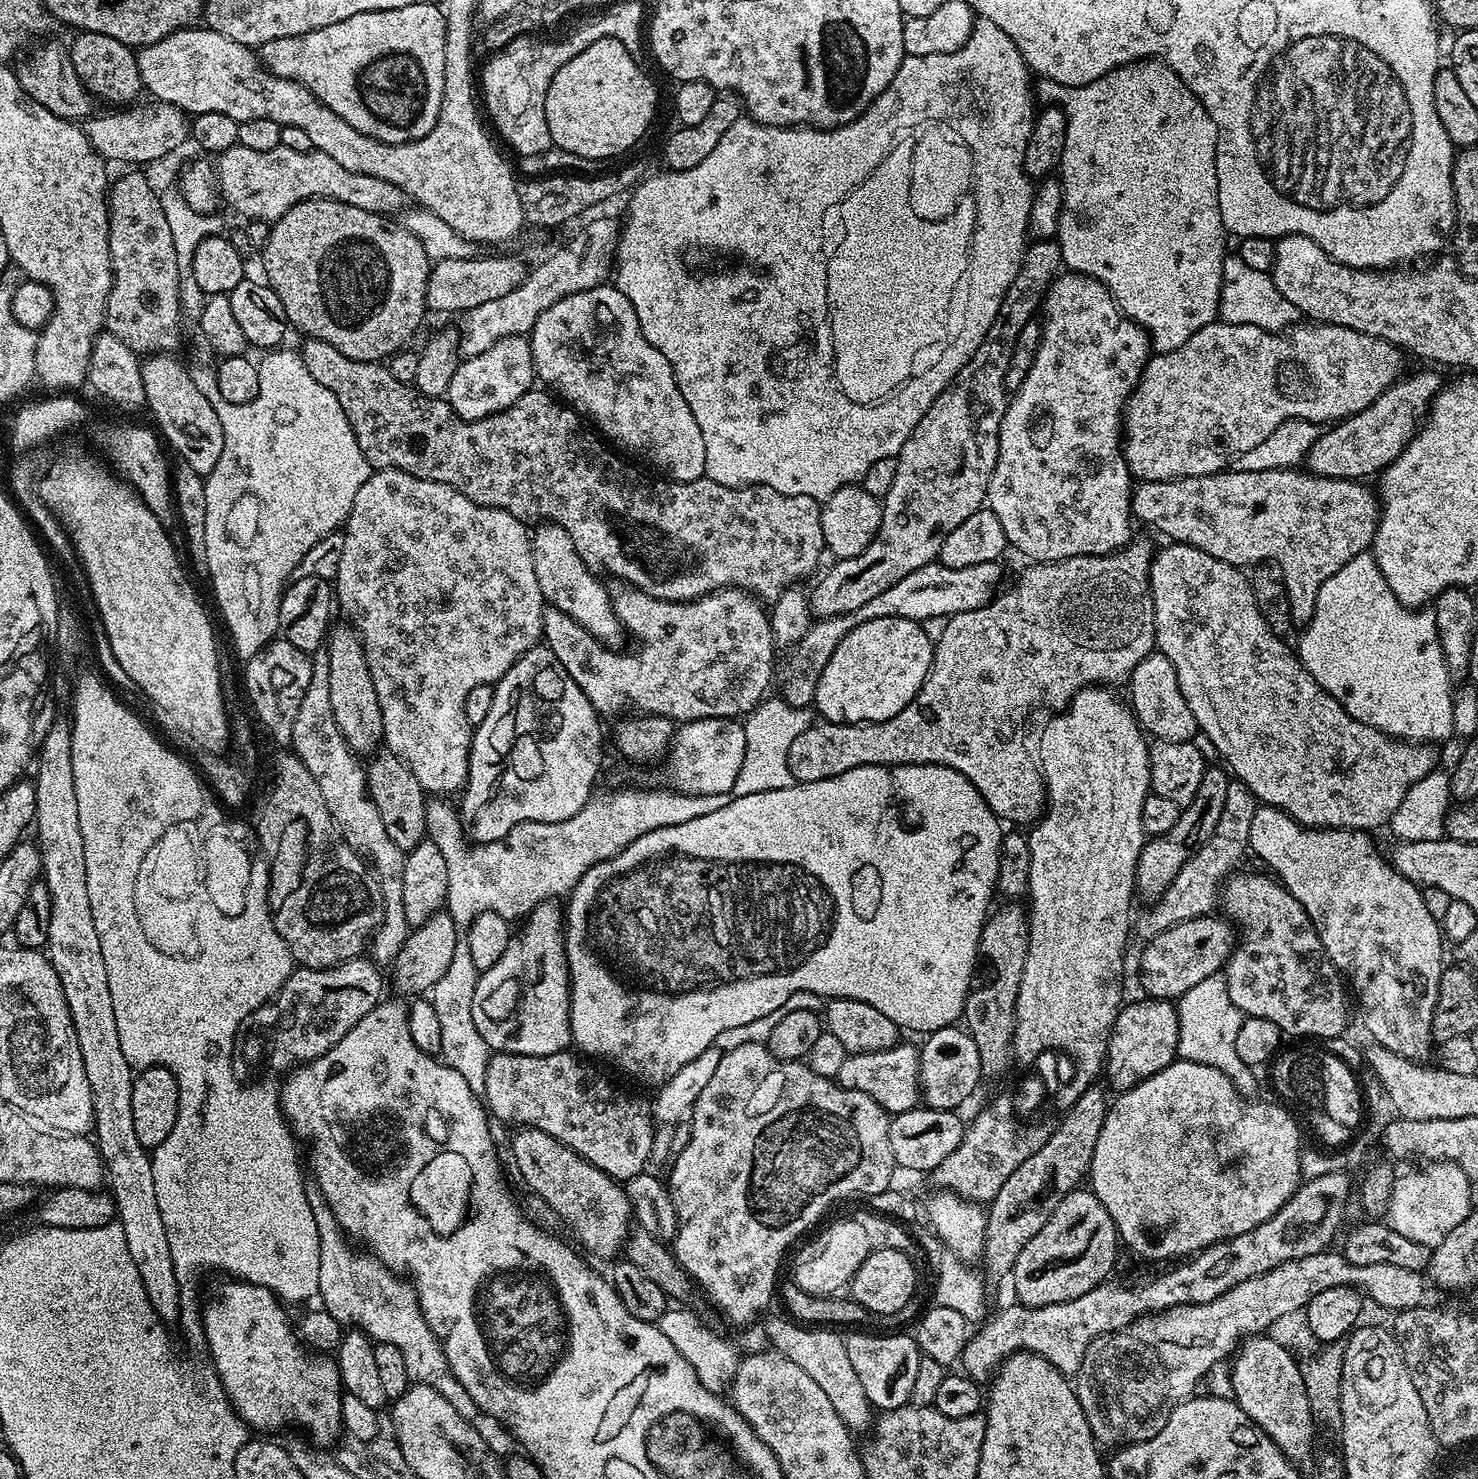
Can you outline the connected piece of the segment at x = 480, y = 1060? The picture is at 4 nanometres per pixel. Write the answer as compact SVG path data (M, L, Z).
M457 943L449 969L430 990L430 999L437 1011L438 1022L441 1023L443 1061L457 1070L467 1085L480 1096L485 1090L486 1068L492 1052L474 1024L473 998L478 976L467 943Z

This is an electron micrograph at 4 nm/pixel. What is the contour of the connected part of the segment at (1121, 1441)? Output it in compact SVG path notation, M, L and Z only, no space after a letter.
M1325 1250L1306 1258L1282 1262L1282 1266L1274 1266L1274 1270L1261 1276L1246 1278L1246 1282L1238 1282L1238 1286L1226 1290L1226 1294L1214 1298L1214 1302L1179 1304L1167 1308L1165 1312L1140 1316L1122 1330L1108 1336L1099 1336L1094 1342L1090 1342L1080 1368L1074 1374L1076 1397L1088 1416L1090 1430L1097 1445L1123 1446L1154 1438L1154 1434L1158 1434L1158 1430L1166 1426L1166 1418L1170 1418L1172 1411L1197 1391L1196 1383L1219 1360L1227 1361L1245 1338L1267 1333L1271 1323L1277 1321L1282 1314L1307 1309L1314 1294L1322 1294L1322 1290L1354 1288L1371 1303L1373 1300L1374 1303L1381 1304L1389 1313L1404 1312L1404 1304L1396 1304L1396 1296L1400 1296L1400 1280L1396 1280L1396 1272L1401 1269L1402 1266L1389 1264L1352 1264L1345 1258L1343 1251Z

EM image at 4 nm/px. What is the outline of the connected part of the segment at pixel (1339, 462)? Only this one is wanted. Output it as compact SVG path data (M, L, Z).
M1416 372L1413 376L1407 376L1392 384L1366 410L1347 416L1345 420L1321 431L1308 451L1307 471L1313 476L1363 481L1364 476L1375 477L1389 468L1400 457L1409 440L1416 436L1417 428L1429 415L1432 400L1442 387L1436 372Z

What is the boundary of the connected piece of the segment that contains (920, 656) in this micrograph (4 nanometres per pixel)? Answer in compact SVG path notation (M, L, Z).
M901 616L894 618L874 618L854 626L842 642L830 654L830 662L818 678L814 707L829 724L877 724L898 715L918 694L922 682L928 676L932 665L934 641L926 638L926 630L919 620L907 620Z

